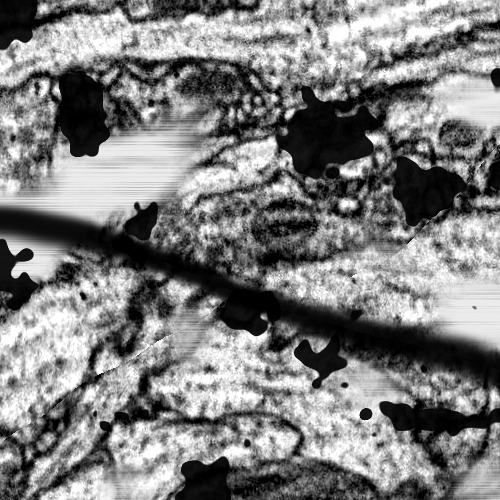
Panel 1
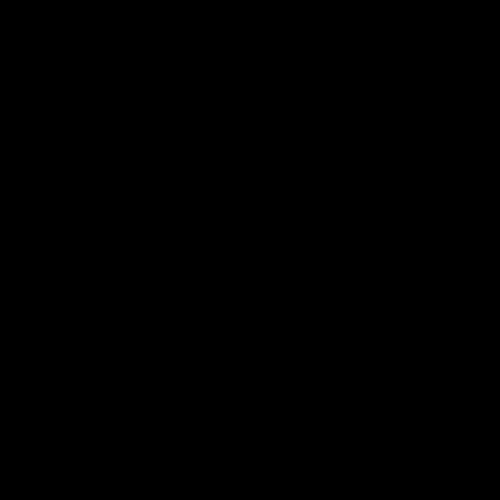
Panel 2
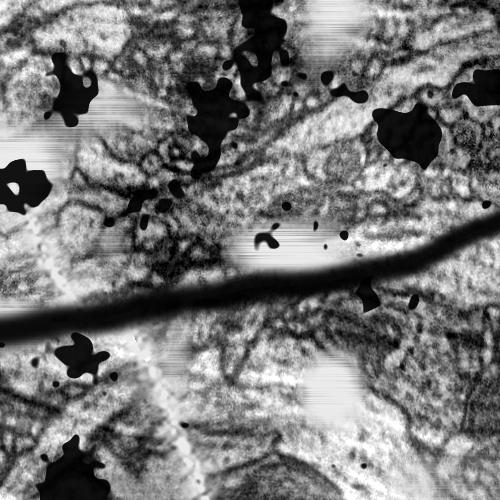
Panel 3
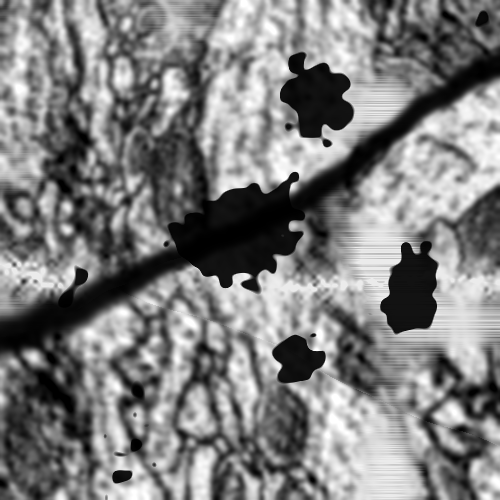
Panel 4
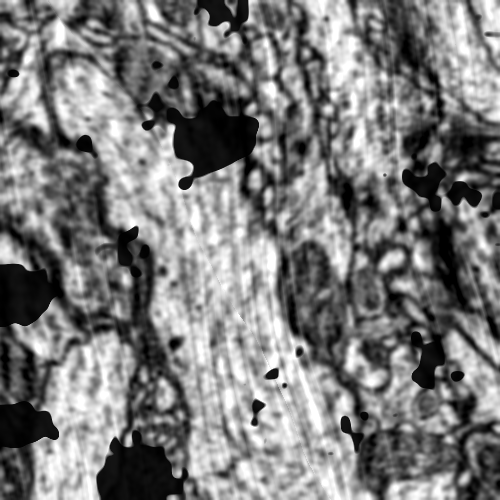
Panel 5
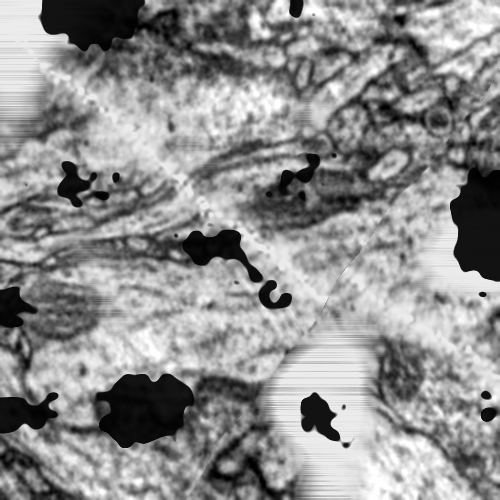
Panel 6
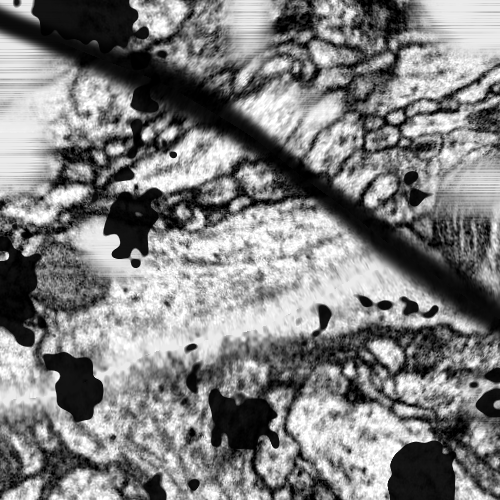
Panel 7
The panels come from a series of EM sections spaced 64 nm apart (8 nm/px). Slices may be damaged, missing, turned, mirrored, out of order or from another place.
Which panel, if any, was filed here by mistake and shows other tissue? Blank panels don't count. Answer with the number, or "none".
none

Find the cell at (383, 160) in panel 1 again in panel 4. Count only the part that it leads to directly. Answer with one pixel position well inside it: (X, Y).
(123, 77)

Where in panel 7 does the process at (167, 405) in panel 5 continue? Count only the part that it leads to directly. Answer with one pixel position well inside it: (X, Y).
(389, 353)

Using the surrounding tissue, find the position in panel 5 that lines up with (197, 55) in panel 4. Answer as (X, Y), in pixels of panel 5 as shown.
(361, 405)

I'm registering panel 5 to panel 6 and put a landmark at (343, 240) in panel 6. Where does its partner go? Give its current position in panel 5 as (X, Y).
(279, 361)

